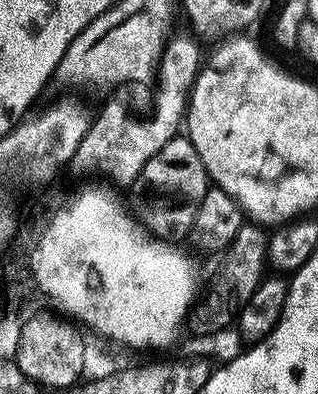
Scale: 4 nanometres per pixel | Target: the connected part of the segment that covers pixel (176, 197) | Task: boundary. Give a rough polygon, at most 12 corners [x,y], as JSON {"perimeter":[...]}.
{"perimeter":[[176,136],[141,168],[154,237],[190,235],[207,169]]}

